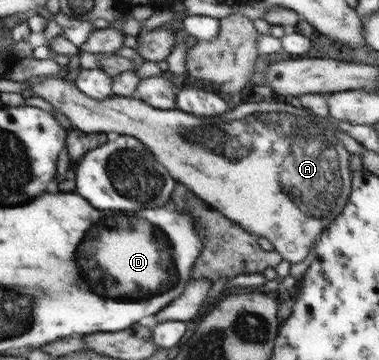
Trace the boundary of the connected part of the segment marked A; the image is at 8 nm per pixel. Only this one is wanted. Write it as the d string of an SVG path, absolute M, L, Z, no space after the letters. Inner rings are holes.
M30 78L28 86L34 97L51 104L81 132L131 135L138 139L166 167L171 178L187 186L243 230L266 238L273 251L291 264L309 254L309 247L314 246L322 230L341 213L349 196L349 153L334 136L333 130L322 125L323 118L302 106L241 99L231 101L228 111L218 116L193 116L177 108L157 110L133 97L112 94L103 100L92 99L65 78Z

